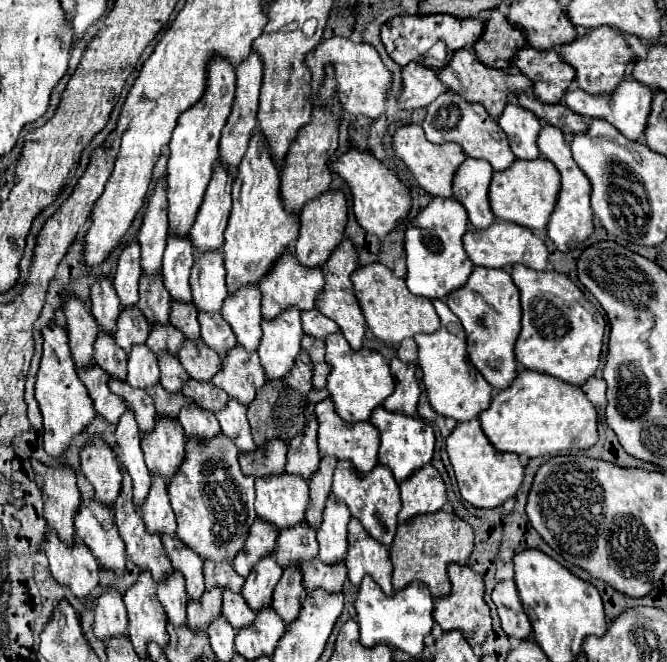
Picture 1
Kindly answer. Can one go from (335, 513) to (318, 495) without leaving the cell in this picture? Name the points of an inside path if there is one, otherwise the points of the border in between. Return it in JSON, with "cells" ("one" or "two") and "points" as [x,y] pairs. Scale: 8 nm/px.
{"cells":"two","points":[[317,531],[320,531],[320,526],[323,522],[324,510],[328,498],[331,497]]}

